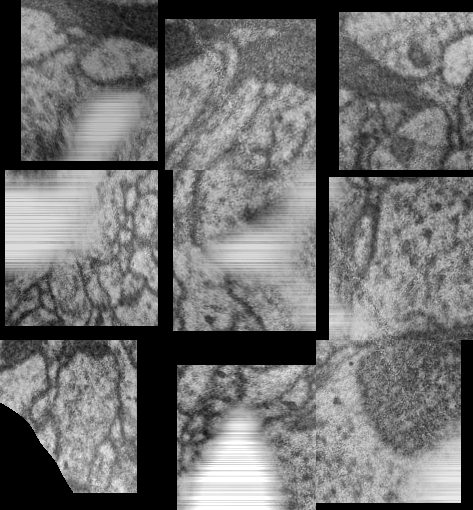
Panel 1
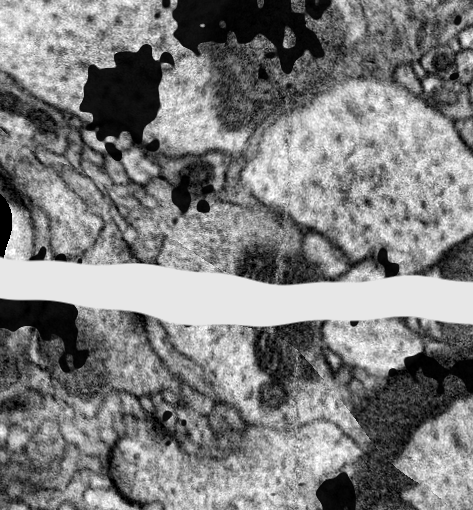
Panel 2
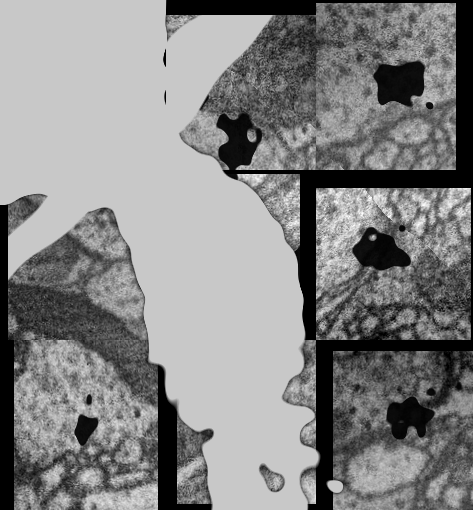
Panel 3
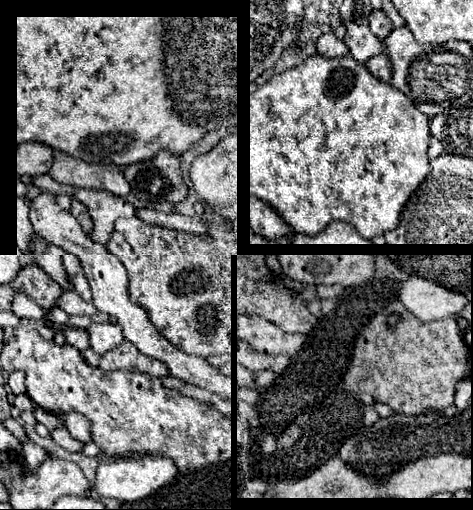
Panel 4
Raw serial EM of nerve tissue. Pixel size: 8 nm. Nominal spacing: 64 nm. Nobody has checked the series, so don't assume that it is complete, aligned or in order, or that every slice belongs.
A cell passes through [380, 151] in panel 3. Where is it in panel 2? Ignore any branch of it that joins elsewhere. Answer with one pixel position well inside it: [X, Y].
[140, 165]

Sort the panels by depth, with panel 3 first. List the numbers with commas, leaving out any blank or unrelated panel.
3, 2, 4, 1

